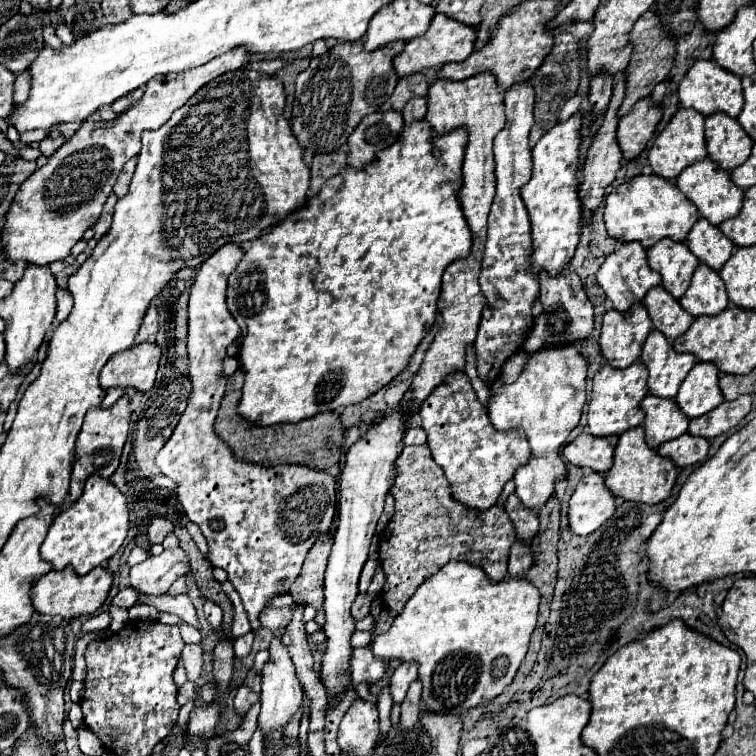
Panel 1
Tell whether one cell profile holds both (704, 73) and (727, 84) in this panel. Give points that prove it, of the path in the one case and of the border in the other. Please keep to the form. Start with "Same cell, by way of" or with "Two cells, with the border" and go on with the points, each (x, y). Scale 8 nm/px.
Same cell, by way of (719, 75)

